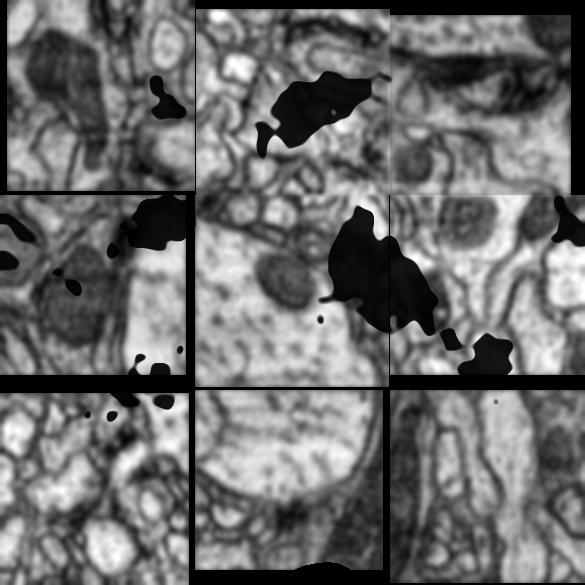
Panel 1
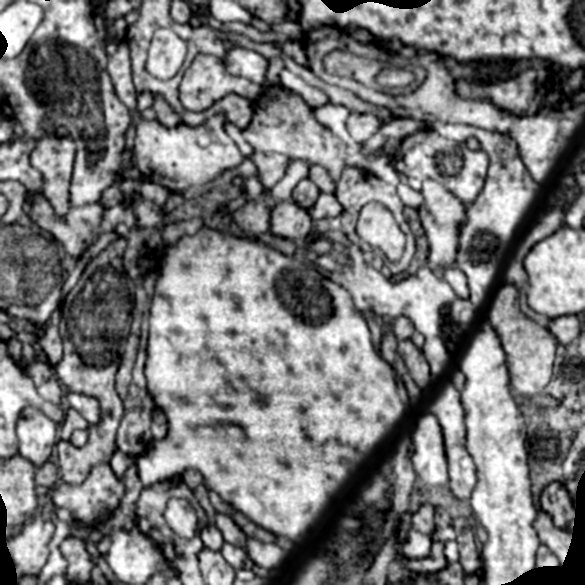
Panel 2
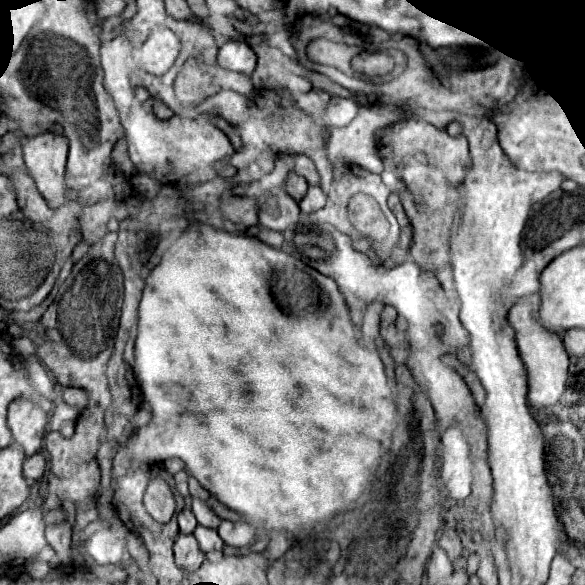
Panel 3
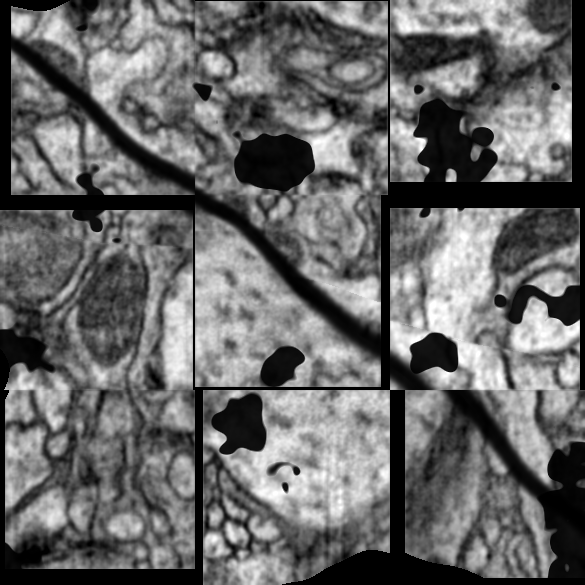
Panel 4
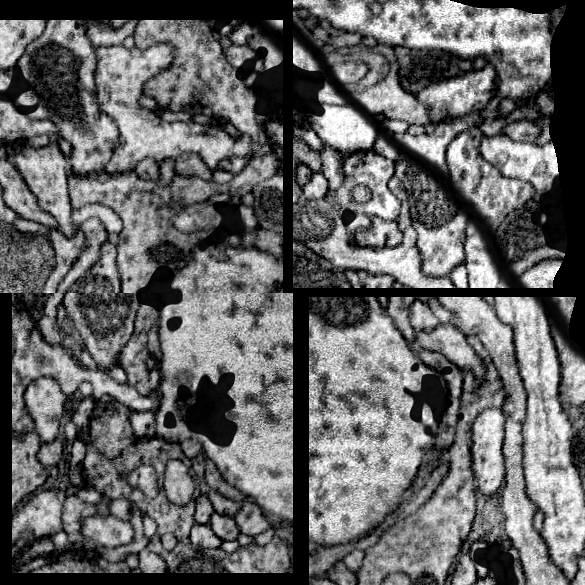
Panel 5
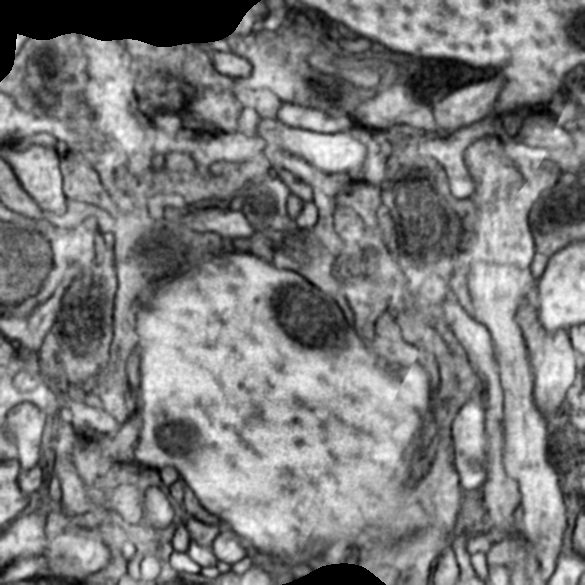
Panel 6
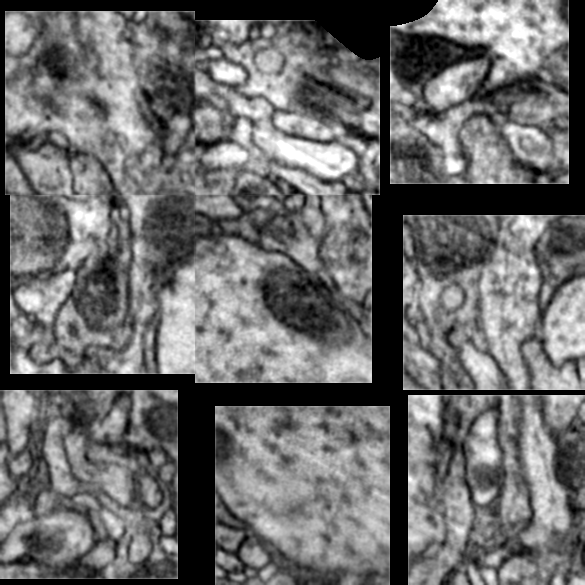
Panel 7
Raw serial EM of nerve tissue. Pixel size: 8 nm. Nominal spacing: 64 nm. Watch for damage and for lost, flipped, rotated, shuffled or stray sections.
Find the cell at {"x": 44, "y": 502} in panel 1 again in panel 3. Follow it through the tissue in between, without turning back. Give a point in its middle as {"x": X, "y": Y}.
{"x": 85, "y": 483}

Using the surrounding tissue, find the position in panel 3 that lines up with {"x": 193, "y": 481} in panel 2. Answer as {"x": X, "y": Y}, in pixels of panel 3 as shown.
{"x": 173, "y": 467}

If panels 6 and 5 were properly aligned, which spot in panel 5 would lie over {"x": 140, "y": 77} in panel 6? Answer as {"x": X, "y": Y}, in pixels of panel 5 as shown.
{"x": 148, "y": 73}

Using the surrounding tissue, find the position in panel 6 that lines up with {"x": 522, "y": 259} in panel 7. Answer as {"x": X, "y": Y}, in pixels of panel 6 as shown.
{"x": 515, "y": 228}

